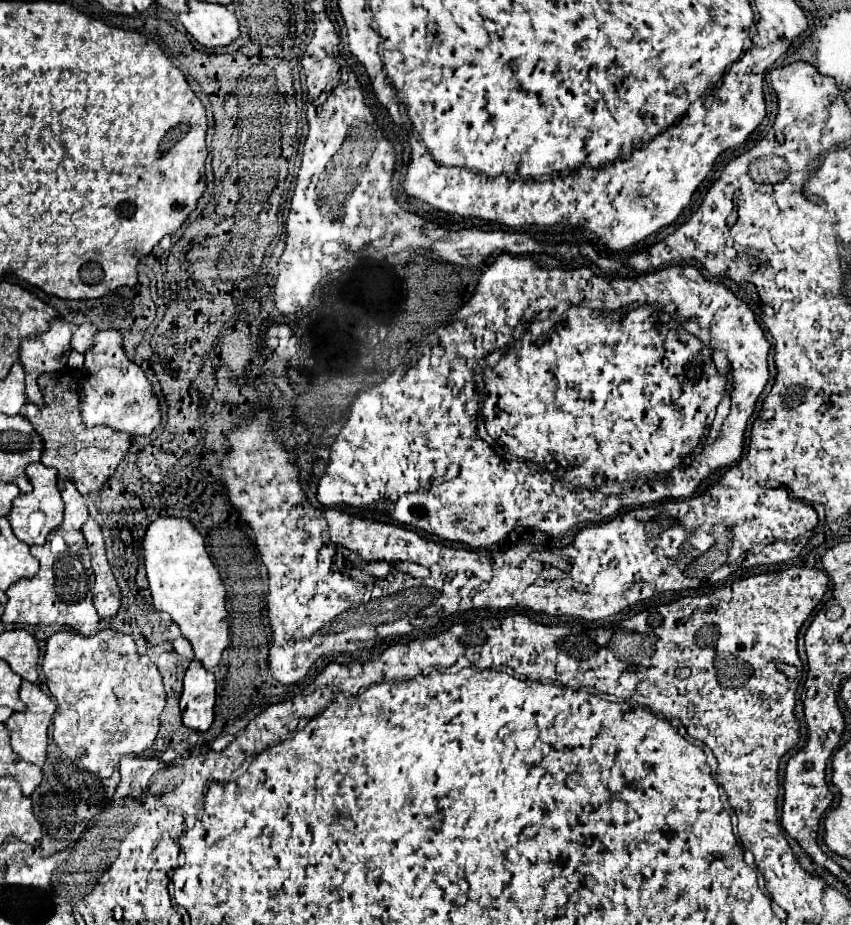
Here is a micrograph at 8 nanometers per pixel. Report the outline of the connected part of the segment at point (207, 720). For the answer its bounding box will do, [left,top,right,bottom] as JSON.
[180,660,216,732]

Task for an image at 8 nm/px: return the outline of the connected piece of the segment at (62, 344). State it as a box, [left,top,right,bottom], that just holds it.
[20,320,72,406]

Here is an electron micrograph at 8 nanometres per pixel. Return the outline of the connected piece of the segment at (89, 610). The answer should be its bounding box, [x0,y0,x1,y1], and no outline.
[2,482,100,636]

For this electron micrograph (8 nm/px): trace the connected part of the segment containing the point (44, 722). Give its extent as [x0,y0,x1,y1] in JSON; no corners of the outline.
[6,682,56,766]

